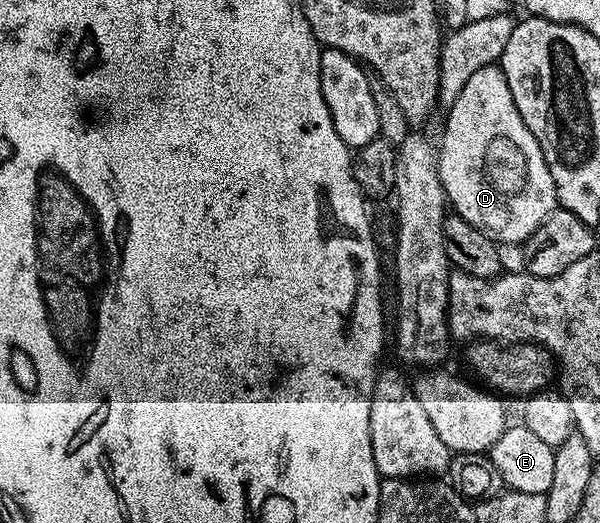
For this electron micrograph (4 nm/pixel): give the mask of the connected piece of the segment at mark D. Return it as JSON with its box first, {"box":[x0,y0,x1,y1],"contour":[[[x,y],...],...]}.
{"box":[438,65,557,243],"contour":[[[498,65],[486,66],[481,68],[481,72],[476,72],[465,84],[465,88],[461,88],[461,96],[457,96],[457,100],[446,111],[447,127],[443,130],[443,146],[438,147],[439,151],[439,175],[441,176],[441,184],[446,201],[449,203],[456,215],[464,218],[469,224],[473,224],[477,229],[482,230],[484,234],[490,236],[496,243],[504,242],[524,243],[532,232],[546,220],[548,214],[552,214],[557,206],[557,192],[551,177],[547,174],[547,165],[545,164],[545,156],[539,153],[539,145],[533,136],[533,132],[529,132],[529,128],[525,128],[525,120],[521,120],[521,112],[517,112],[517,104],[513,104],[513,92],[509,92],[509,84],[505,80],[505,76],[501,73]]]}

